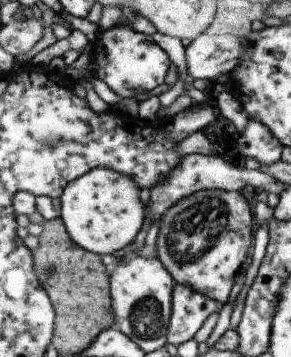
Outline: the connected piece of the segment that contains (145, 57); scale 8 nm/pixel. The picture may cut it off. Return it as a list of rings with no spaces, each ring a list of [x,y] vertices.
[[[121,22],[100,35],[99,40],[108,39],[108,63],[97,69],[96,76],[122,98],[132,97],[137,100],[138,95],[154,91],[164,85],[164,81],[168,81],[172,58],[158,45],[152,34],[134,30],[131,22]]]

